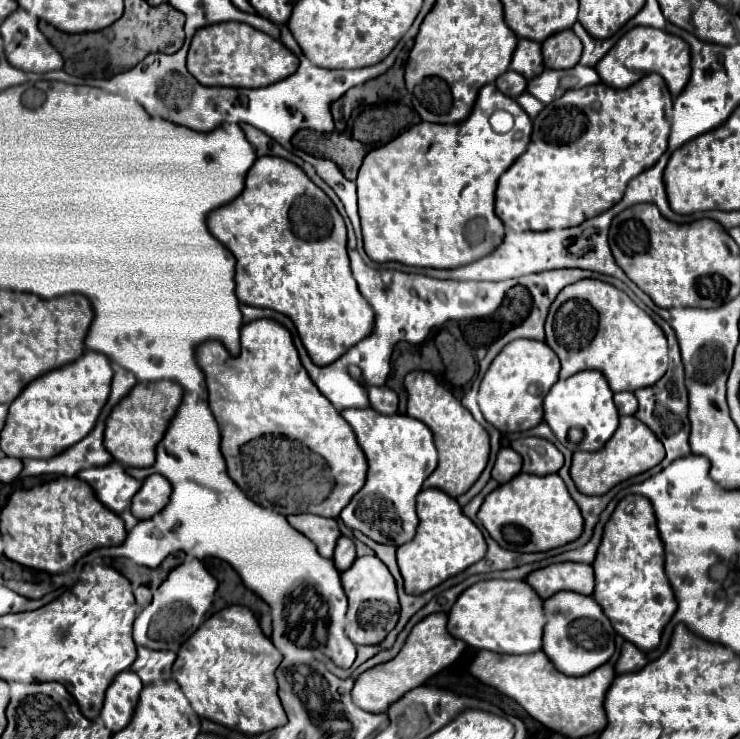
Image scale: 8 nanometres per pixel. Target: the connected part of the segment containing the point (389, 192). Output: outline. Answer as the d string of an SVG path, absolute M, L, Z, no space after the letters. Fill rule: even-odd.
M487 83L479 91L473 111L465 121L457 125L439 125L423 121L409 127L393 141L371 149L365 155L357 175L359 217L363 227L365 253L377 263L399 261L403 265L435 269L467 265L491 253L491 249L495 249L505 235L505 227L493 211L497 179L527 149L529 137L529 115L511 97L503 95L495 87L495 83ZM515 133L523 133L523 137L515 139Z

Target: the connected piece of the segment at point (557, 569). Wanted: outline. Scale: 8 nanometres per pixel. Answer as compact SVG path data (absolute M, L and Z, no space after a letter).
M553 563L533 571L525 579L541 599L565 589L583 595L593 593L593 567L587 563Z

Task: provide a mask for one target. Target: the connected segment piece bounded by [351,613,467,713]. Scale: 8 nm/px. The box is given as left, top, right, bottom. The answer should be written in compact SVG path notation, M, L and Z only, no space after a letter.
M435 613L429 615L425 619L421 619L411 633L407 635L401 651L397 653L397 657L393 657L387 663L375 665L373 669L367 669L365 673L361 673L355 679L355 687L351 691L355 705L361 709L367 709L371 713L385 713L387 707L397 701L403 693L407 693L409 689L419 687L425 679L433 677L435 673L439 673L441 669L449 667L467 647L463 641L451 637L445 629L447 625L447 613Z

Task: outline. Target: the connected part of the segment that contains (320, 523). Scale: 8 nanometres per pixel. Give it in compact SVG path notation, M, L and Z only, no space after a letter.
M289 515L287 517L289 525L295 527L299 533L303 533L307 539L311 539L319 551L319 555L331 559L333 557L333 547L337 537L341 535L335 519L325 519L319 515Z

